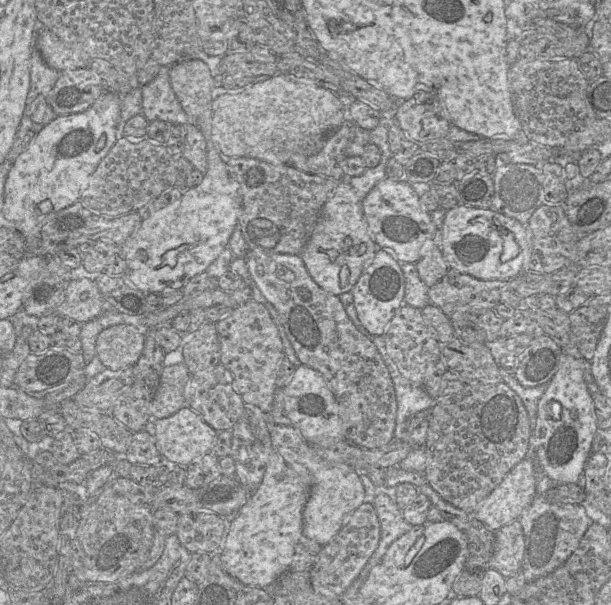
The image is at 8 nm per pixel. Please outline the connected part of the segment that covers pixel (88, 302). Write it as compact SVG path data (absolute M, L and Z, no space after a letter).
M84 277L68 282L63 302L49 313L68 317L83 324L109 308L96 282Z

